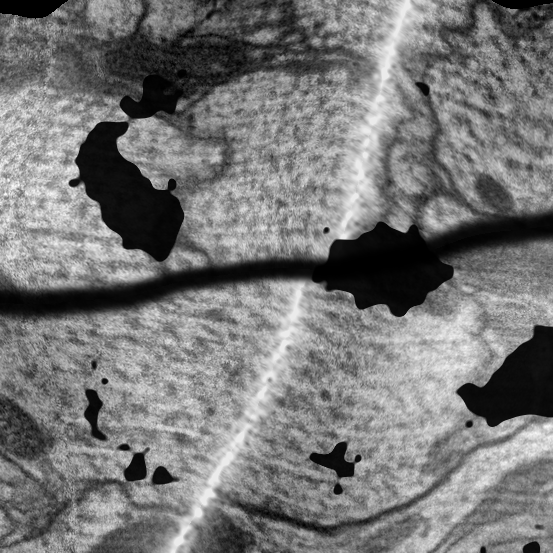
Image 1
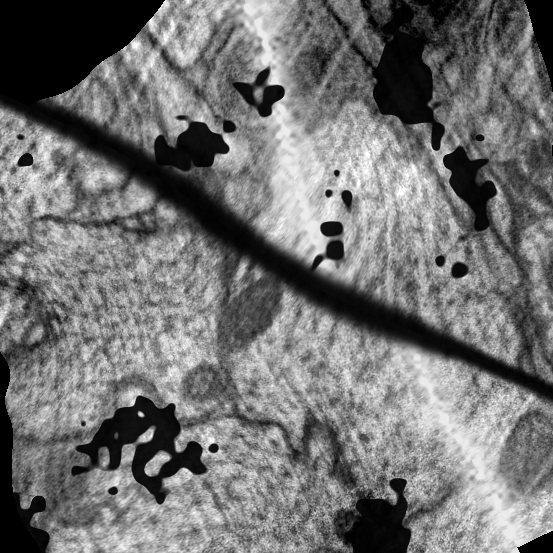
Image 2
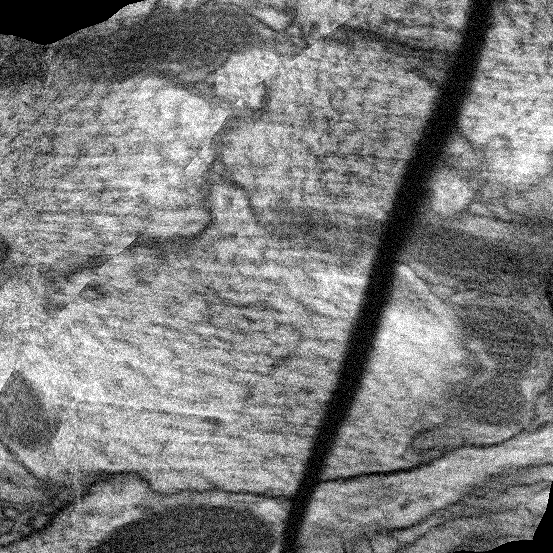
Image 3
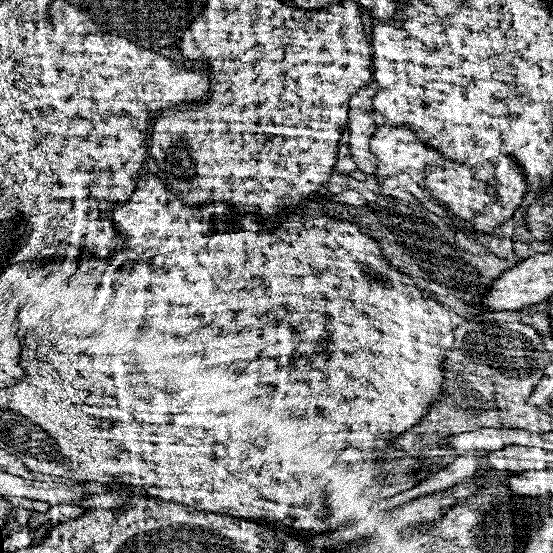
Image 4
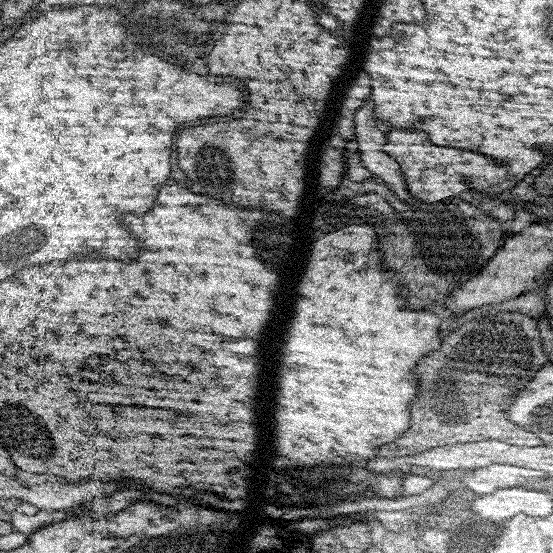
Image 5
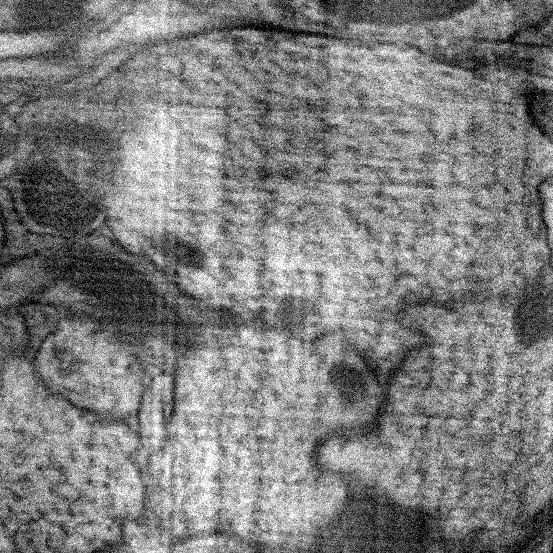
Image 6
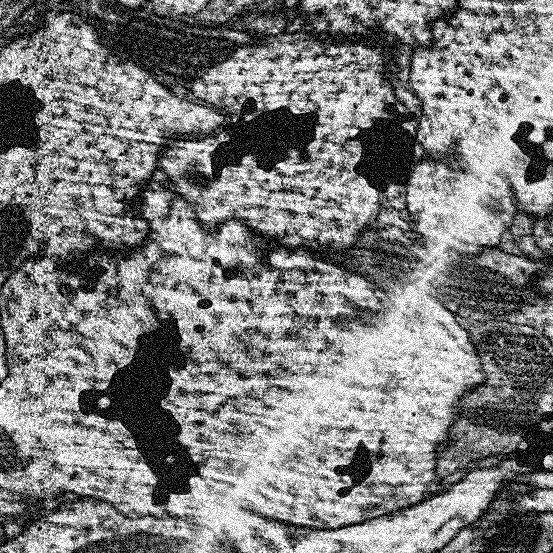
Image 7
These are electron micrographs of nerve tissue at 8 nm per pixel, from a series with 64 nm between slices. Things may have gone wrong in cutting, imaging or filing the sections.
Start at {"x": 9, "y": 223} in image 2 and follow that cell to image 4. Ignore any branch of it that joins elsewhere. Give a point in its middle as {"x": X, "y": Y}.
{"x": 491, "y": 64}

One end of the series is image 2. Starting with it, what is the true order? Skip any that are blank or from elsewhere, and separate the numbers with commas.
2, 5, 4, 6, 7, 3, 1

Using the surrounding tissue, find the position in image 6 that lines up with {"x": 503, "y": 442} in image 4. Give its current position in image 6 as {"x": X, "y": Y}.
{"x": 65, "y": 90}

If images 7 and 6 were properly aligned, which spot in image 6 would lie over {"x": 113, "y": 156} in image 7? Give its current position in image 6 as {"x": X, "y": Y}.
{"x": 431, "y": 392}

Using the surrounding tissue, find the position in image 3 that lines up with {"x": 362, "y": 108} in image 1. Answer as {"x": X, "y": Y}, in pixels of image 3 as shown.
{"x": 399, "y": 86}

